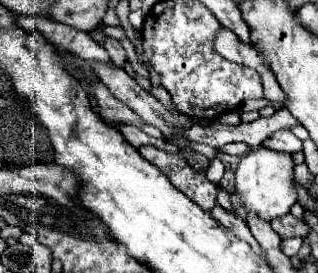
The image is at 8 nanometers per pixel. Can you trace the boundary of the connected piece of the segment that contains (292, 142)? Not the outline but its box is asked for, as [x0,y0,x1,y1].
[262,130,302,154]

